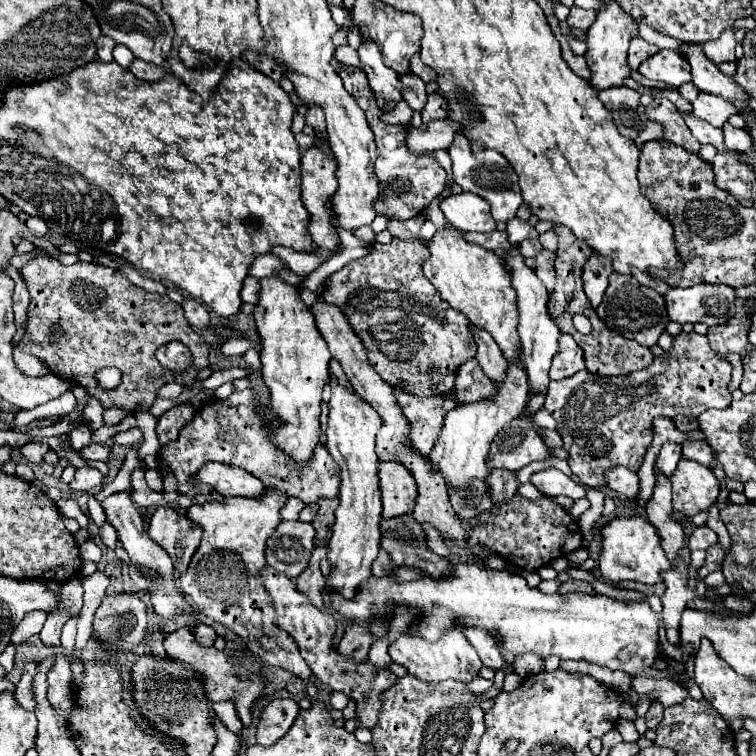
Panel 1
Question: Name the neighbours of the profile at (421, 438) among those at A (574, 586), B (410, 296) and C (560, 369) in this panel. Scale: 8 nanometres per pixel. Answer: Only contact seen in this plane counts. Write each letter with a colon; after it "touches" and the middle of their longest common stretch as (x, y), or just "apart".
A: apart
B: touches (419, 396)
C: apart

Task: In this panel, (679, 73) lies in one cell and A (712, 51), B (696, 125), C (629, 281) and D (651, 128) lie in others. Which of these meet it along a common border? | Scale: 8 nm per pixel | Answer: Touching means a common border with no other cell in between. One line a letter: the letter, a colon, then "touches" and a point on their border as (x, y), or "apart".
A: apart
B: apart
C: apart
D: apart

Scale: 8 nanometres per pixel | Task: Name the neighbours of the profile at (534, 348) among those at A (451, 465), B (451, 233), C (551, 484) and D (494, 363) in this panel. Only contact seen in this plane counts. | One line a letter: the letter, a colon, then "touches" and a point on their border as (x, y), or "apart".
A: touches (526, 374)
B: touches (516, 305)
C: apart
D: apart

